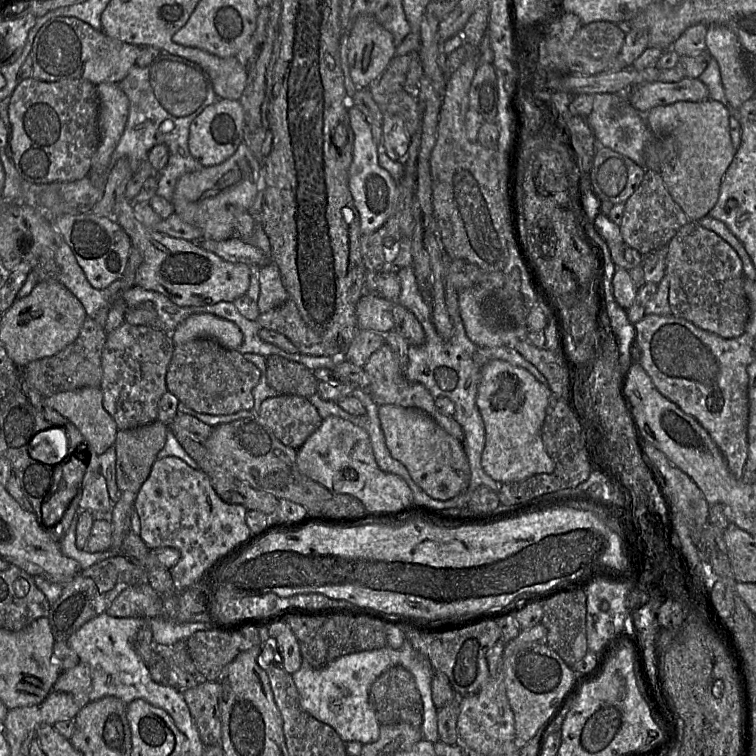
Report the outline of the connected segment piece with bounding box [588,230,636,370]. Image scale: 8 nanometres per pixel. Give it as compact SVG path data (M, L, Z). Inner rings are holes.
M588 231L589 236L604 254L605 258L605 276L603 293L605 294L606 311L610 320L612 331L619 338L619 365L620 370L628 370L633 360L631 358L631 346L636 339L635 326L628 320L626 310L622 308L615 300L613 293L612 280L615 271L619 268L613 261L610 255L607 243L594 231Z

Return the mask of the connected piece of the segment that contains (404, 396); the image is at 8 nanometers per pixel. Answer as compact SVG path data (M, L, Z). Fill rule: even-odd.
M386 343L370 356L363 368L370 379L369 394L376 405L379 407L397 405L420 409L430 415L441 428L455 439L463 441L464 432L461 425L453 416L446 416L439 412L435 405L435 398L422 384L407 380L400 370L396 357Z

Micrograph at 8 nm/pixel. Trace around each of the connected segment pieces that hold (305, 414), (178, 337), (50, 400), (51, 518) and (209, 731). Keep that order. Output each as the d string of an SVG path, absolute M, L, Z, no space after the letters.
M292 395L267 398L258 416L276 438L297 451L323 420L307 398Z
M208 313L187 317L175 328L171 337L174 346L198 338L215 340L232 350L237 350L243 343L243 333L235 323Z
M84 387L45 397L45 403L73 423L97 455L103 454L115 444L118 431L114 419L104 409L102 401L103 392L100 387Z
M77 451L63 466L56 468L53 485L42 502L44 526L54 526L62 519L73 498L82 490L86 469L86 456Z
M199 679L195 687L181 691L203 745L220 745L219 684Z

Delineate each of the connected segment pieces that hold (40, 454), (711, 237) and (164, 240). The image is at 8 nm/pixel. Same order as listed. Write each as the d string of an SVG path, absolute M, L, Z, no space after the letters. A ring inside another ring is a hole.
M51 427L37 433L30 442L30 456L44 464L54 464L64 459L68 452L66 432L59 427Z
M689 221L685 224L668 244L666 276L669 279L669 304L672 315L686 319L722 338L736 338L746 332L750 309L744 290L742 261L737 252L719 235L698 222Z
M126 198L116 204L113 219L129 235L132 246L137 248L143 257L135 277L134 286L161 293L178 306L204 306L218 302L233 302L246 295L252 271L256 271L256 269L246 264L223 260L218 255L201 248L196 241L173 238L147 227L134 212L132 202Z

